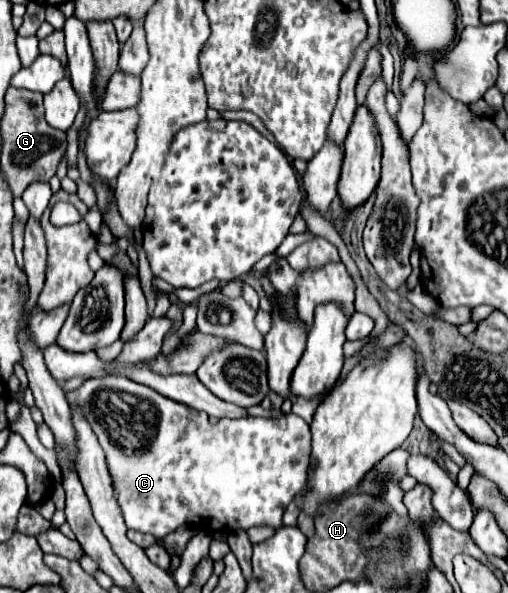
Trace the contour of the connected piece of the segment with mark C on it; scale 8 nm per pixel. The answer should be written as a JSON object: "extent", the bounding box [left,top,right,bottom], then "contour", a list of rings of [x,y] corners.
{"extent":[68,374,310,538],"contour":[[[110,374],[106,378],[86,380],[78,390],[68,392],[68,402],[84,408],[84,414],[106,452],[118,504],[126,526],[164,538],[182,524],[206,526],[216,530],[236,530],[252,526],[282,526],[284,508],[306,486],[306,468],[310,456],[310,428],[296,414],[284,418],[222,418],[214,426],[204,412],[174,402],[150,386],[126,376]]]}

